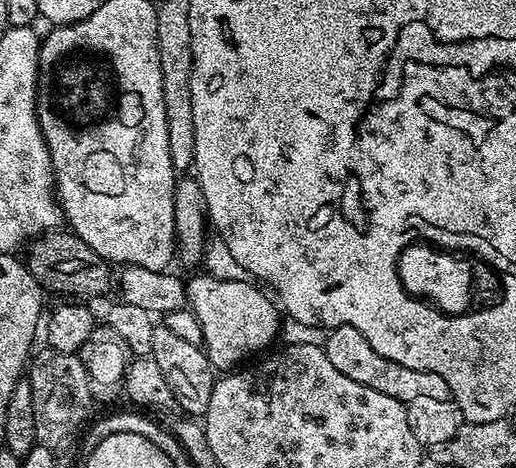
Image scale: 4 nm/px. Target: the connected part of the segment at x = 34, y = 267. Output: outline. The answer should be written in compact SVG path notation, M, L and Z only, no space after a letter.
M53 230L44 232L41 236L36 237L27 245L26 263L32 277L40 283L41 289L45 293L57 292L60 298L104 298L109 295L108 287L113 287L114 272L110 267L109 261L102 259L94 250L90 250L90 246L86 246L86 242L82 242L82 238L78 238L75 232L71 230Z

